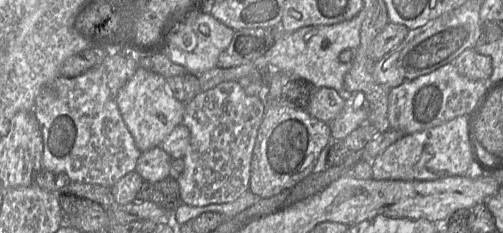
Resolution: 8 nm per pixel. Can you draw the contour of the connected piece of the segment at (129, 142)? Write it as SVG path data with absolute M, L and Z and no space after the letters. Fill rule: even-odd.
M107 47L105 58L90 70L76 76L59 76L46 84L35 100L33 114L43 139L42 167L55 174L66 174L71 181L97 184L111 188L123 176L135 171L141 154L126 127L117 106L119 90L133 77L137 69L136 53L123 54L122 47Z

